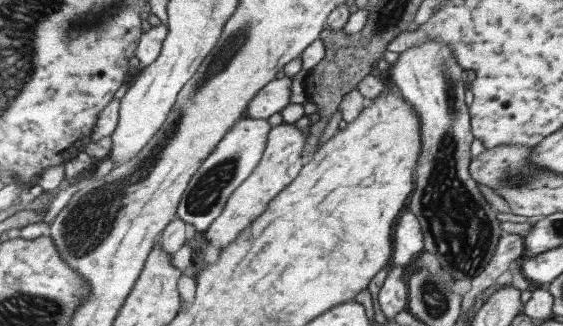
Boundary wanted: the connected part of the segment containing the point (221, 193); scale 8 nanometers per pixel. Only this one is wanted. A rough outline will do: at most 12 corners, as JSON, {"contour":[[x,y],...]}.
{"contour":[[266,119],[237,121],[193,174],[176,212],[197,231],[260,162]]}

